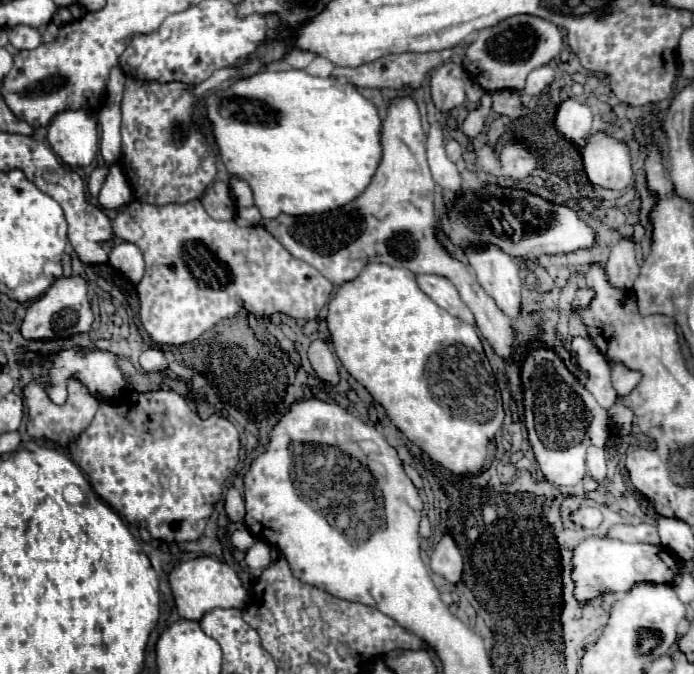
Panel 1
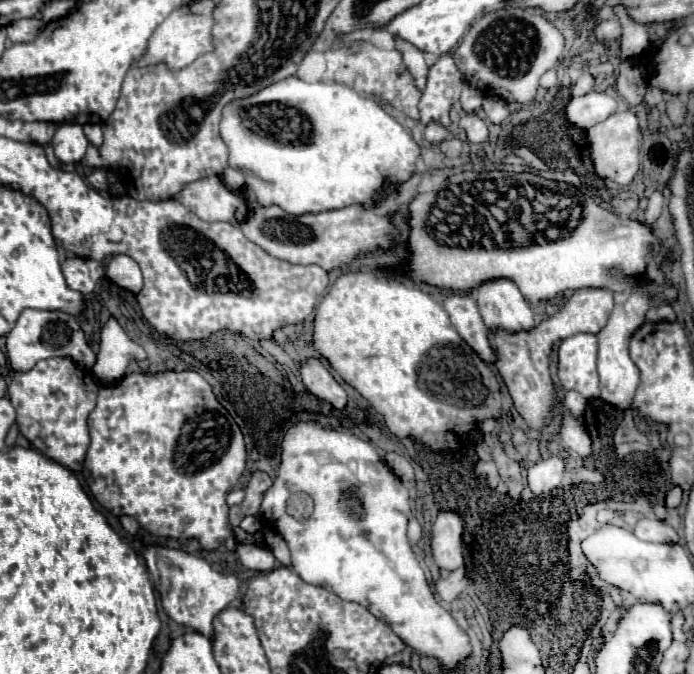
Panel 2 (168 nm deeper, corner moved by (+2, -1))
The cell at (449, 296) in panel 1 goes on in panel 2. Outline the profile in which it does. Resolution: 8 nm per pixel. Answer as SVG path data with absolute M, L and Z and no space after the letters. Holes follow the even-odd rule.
M450 292L444 298L442 306L450 314L450 322L456 326L458 334L478 352L478 356L488 364L494 362L496 354L490 348L488 330L482 322L482 316L478 312L478 304L474 302L474 298L460 292Z

